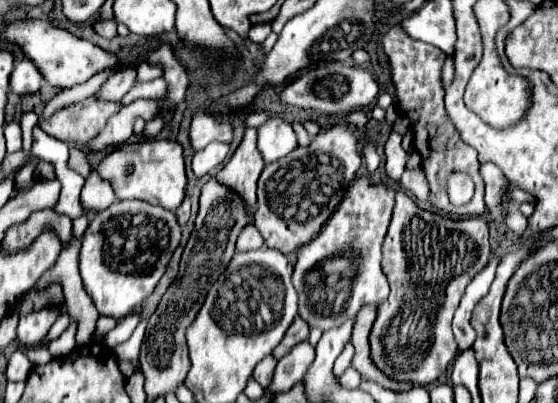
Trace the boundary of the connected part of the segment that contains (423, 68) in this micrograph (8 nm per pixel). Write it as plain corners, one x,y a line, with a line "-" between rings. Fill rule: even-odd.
399,25
391,27
387,35
383,37
383,49
389,55
391,69
393,69
393,83
399,97
399,111
411,121
413,135
415,135
415,149
421,153
421,165
427,171
427,181
431,185
431,205
445,213
453,213
459,217
479,217
485,215
485,201
483,201
483,181
479,175
479,161
477,151
471,149
467,143
459,139
459,133
447,119
445,107
443,107
443,87
441,87
441,67
445,63
445,53
437,47
431,47
429,43
421,43
417,39
411,39
-
425,131
429,133
429,141
425,147
-
445,167
447,173
451,171
463,171
467,173
475,183
475,195
467,205
455,207
449,201
449,195
445,191

